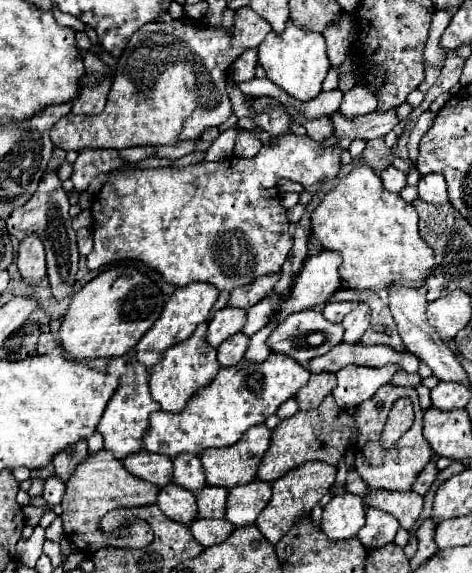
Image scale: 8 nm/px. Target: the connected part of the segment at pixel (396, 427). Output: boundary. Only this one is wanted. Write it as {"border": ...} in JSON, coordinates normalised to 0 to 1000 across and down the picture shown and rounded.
{"border":[[[867,695],[845,696],[828,714],[820,740],[816,740],[816,757],[811,757],[811,778],[824,782],[833,778],[837,768],[845,768],[854,761],[854,754],[862,754],[871,747],[875,736],[875,709]]]}

